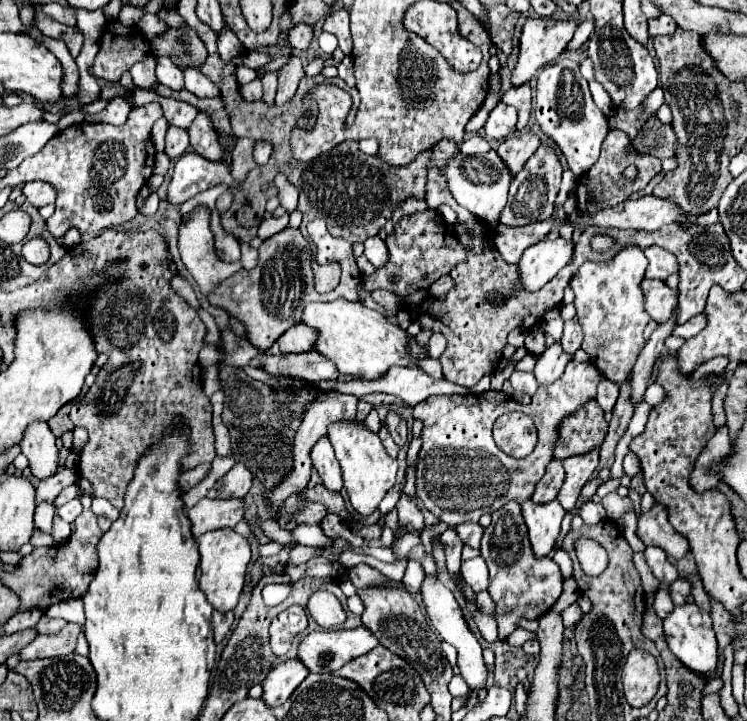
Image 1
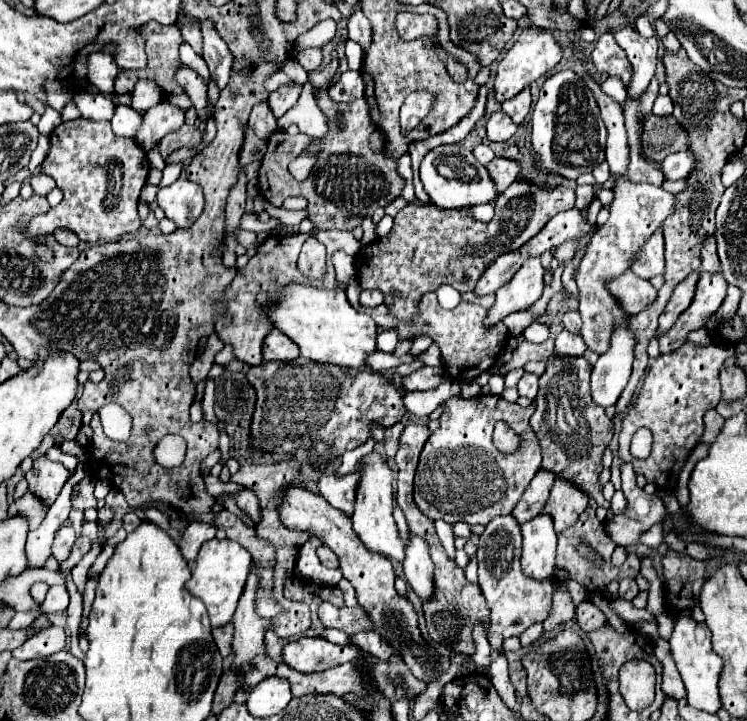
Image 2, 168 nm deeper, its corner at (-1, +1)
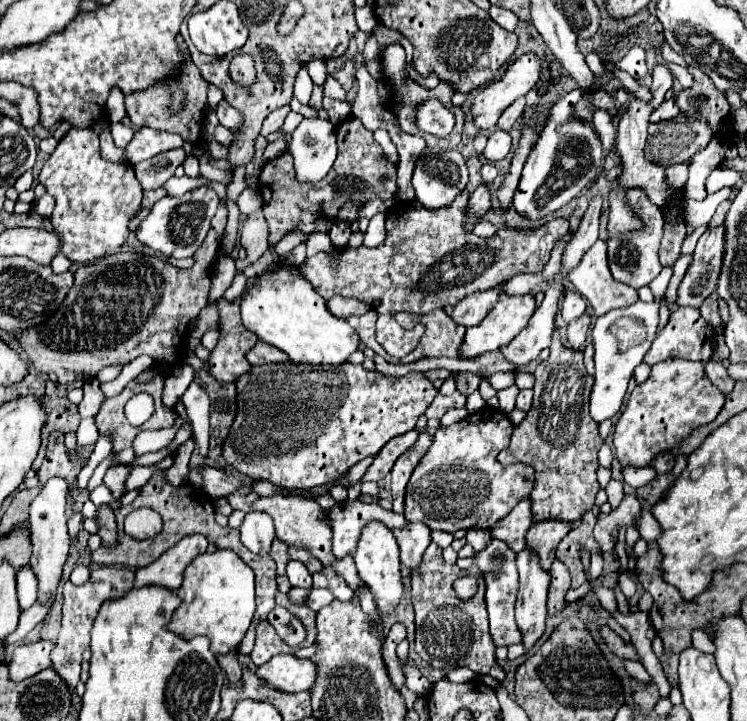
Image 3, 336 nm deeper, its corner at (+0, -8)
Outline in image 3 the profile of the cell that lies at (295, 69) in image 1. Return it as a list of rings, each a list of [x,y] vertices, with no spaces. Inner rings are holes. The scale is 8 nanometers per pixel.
[[[286,105],[286,107],[282,107],[282,109],[278,109],[278,111],[272,111],[266,119],[264,119],[264,125],[262,125],[262,135],[270,135],[270,133],[274,133],[274,131],[278,131],[280,127],[282,127],[282,123],[284,123],[284,119],[286,119],[286,115],[290,113],[290,107]]]

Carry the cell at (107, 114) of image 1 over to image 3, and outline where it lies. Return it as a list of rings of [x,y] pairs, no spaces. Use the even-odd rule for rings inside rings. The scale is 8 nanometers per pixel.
[[[124,123],[112,125],[112,137],[114,137],[116,147],[126,147],[132,141],[132,135],[134,135],[134,129],[132,127],[128,127]]]

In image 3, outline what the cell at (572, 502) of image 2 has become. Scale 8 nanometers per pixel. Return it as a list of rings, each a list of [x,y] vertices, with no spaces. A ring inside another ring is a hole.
[[[542,521],[534,523],[526,533],[526,547],[534,549],[534,553],[540,557],[540,567],[544,571],[550,569],[552,561],[556,559],[556,547],[560,539],[570,531],[570,523],[562,521]]]

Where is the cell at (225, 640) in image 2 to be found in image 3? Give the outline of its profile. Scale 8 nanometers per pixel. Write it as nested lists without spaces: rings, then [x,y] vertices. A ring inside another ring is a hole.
[[[228,653],[228,655],[218,655],[218,663],[220,667],[224,669],[226,677],[230,683],[238,683],[242,679],[242,673],[240,673],[240,663],[238,663],[238,657],[234,653]]]

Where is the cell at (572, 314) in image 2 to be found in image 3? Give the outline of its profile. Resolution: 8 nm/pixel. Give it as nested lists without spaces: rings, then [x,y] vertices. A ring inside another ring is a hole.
[[[564,287],[564,301],[562,301],[562,309],[560,309],[562,319],[566,323],[570,323],[572,319],[578,319],[584,311],[586,311],[586,301],[582,299],[582,295]]]

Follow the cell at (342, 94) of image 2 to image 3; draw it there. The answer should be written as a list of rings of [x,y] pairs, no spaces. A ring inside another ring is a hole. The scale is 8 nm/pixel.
[[[324,97],[324,111],[330,115],[330,121],[334,125],[338,125],[338,123],[342,123],[350,117],[352,105],[348,101],[336,101],[336,99],[330,99],[330,97]]]

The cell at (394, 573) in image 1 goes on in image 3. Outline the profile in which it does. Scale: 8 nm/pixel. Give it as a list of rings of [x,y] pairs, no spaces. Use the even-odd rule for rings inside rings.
[[[370,521],[362,529],[362,537],[358,541],[358,551],[354,555],[354,563],[358,567],[358,575],[360,575],[362,583],[370,589],[370,593],[374,597],[380,619],[392,615],[402,599],[404,587],[402,587],[402,573],[400,573],[400,559],[398,559],[398,543],[384,523]]]

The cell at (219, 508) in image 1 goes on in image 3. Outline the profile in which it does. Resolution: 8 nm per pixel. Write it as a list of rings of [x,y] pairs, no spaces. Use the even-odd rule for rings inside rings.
[[[188,535],[182,541],[178,541],[174,547],[170,547],[166,553],[160,555],[154,563],[148,567],[142,567],[136,571],[134,587],[164,587],[168,591],[176,591],[182,585],[182,573],[188,567],[188,563],[198,557],[200,553],[206,553],[208,541],[202,535]]]

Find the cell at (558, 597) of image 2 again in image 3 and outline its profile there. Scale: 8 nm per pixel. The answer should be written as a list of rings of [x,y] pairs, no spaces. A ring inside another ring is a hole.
[[[556,559],[550,567],[550,589],[548,589],[548,615],[556,615],[564,609],[564,595],[570,589],[570,573]]]

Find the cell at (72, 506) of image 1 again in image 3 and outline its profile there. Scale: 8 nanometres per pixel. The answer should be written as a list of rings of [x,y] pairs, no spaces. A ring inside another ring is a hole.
[[[26,567],[16,573],[16,581],[18,581],[18,605],[20,605],[20,611],[26,611],[36,603],[38,579],[34,577],[34,571]]]

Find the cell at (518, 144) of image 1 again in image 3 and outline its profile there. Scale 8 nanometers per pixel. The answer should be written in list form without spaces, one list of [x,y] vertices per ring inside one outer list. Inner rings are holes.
[[[480,185],[468,199],[466,205],[466,219],[464,219],[464,229],[472,231],[474,225],[482,219],[482,215],[490,209],[490,193],[486,189],[486,185]]]

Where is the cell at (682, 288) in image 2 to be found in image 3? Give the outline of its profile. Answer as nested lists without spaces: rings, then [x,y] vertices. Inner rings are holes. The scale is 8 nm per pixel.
[[[718,225],[714,229],[708,229],[698,239],[694,259],[678,289],[678,299],[676,299],[678,305],[700,307],[704,299],[716,291],[718,275],[722,269],[724,235],[726,235],[726,227]]]

